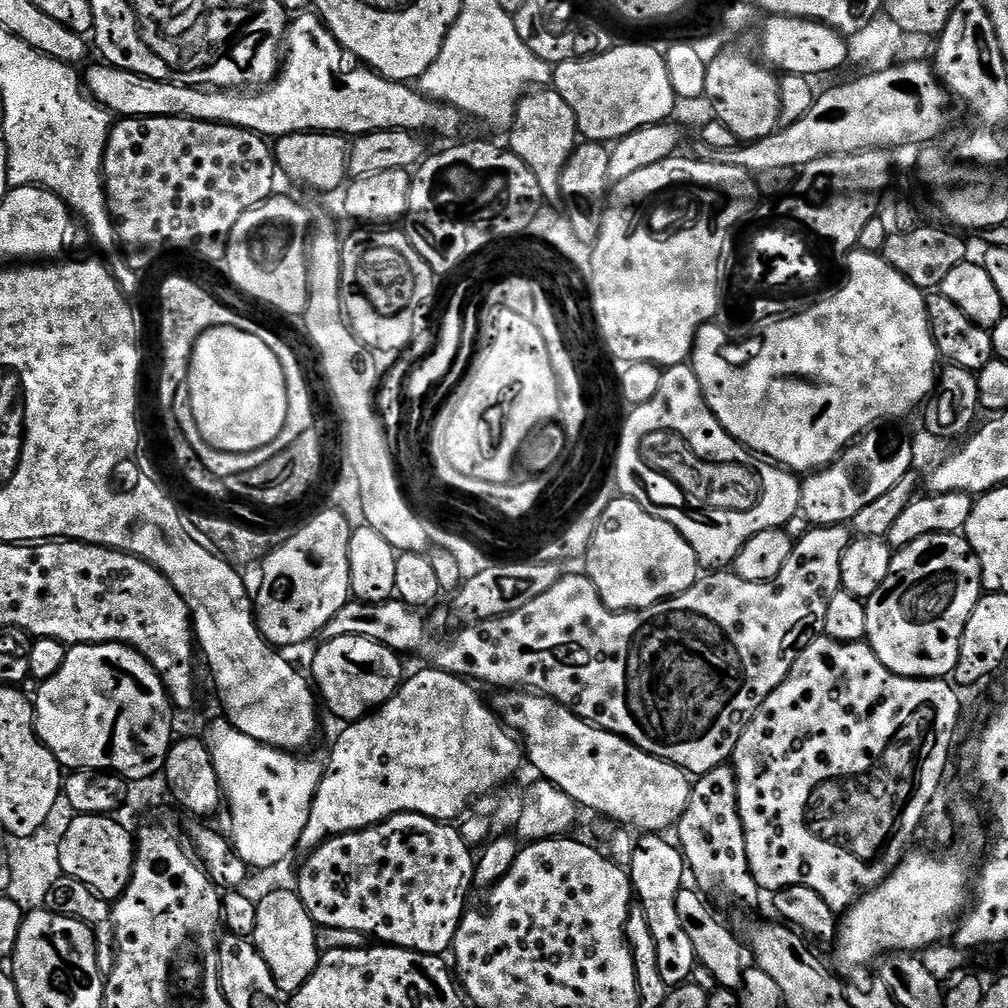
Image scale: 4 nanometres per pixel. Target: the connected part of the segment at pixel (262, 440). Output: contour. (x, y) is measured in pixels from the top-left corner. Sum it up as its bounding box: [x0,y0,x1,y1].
[186,328,288,452]

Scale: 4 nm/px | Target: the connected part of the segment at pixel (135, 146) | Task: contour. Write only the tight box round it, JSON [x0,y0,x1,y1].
[104,116,276,270]

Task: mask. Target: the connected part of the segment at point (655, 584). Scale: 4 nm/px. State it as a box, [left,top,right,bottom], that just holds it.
[582,498,702,612]

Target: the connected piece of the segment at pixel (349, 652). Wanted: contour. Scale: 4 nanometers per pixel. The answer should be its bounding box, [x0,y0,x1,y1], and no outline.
[310,636,405,722]

